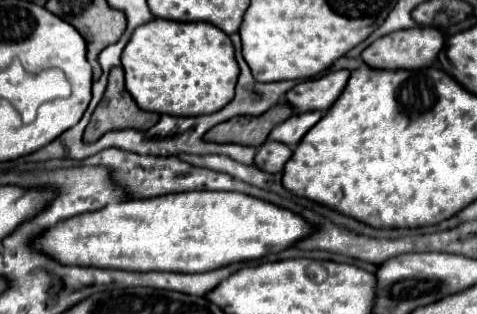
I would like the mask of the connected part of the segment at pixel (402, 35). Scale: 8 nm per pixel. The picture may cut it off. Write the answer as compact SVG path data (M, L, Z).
M428 28L400 30L396 34L388 34L372 42L362 52L362 60L366 66L376 70L420 70L420 68L430 68L436 64L436 58L442 46L444 46L444 34L440 30L428 30Z

